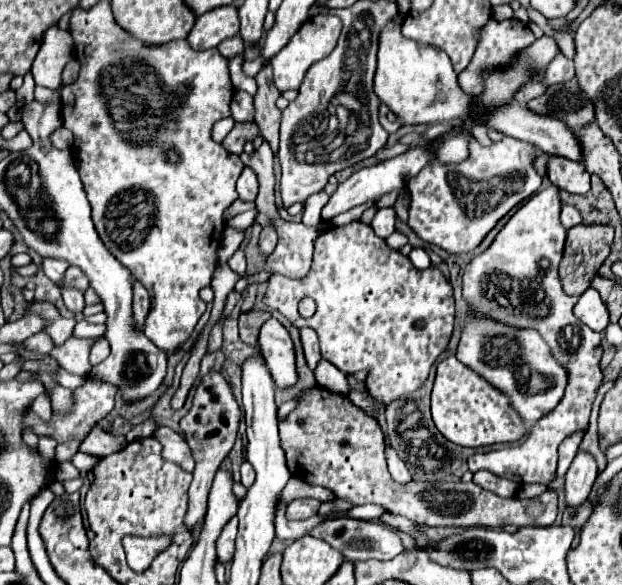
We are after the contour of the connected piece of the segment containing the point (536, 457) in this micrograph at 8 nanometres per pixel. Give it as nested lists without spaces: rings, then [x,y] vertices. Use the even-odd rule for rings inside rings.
[[[550,186],[534,194],[522,208],[516,210],[516,214],[508,220],[508,224],[500,230],[500,234],[492,242],[492,246],[466,266],[462,276],[464,282],[462,292],[468,306],[510,326],[538,330],[552,348],[556,360],[568,368],[568,388],[562,402],[532,426],[528,440],[524,444],[470,456],[468,460],[470,472],[476,472],[472,482],[502,498],[512,498],[518,490],[520,480],[522,484],[548,486],[556,478],[558,446],[568,434],[588,424],[592,402],[602,382],[602,372],[598,366],[604,352],[602,338],[598,332],[590,330],[586,324],[576,320],[572,308],[578,302],[578,298],[568,296],[562,290],[558,276],[558,266],[566,242],[566,228],[562,228],[560,224],[560,208],[562,208],[560,190],[556,186]],[[504,276],[510,278],[510,282],[504,284]]]

